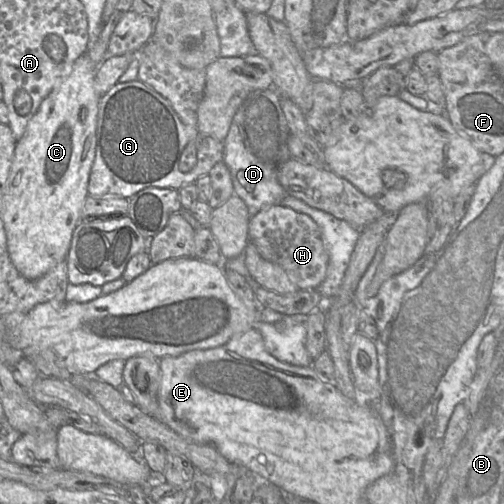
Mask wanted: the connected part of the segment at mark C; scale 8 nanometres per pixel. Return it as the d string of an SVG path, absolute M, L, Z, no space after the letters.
M87 52L81 55L74 63L72 72L58 83L51 93L42 101L39 109L29 121L24 135L17 141L8 180L3 194L3 223L7 238L7 248L10 259L18 272L28 279L37 279L50 271L59 262L65 262L70 248L73 231L82 220L82 208L88 193L88 183L91 167L96 153L98 106L101 94L96 87L95 65Z

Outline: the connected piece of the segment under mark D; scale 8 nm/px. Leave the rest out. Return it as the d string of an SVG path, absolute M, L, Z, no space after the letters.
M272 88L250 92L238 107L224 140L222 161L230 171L234 194L244 201L250 216L269 206L280 204L285 197L289 196L277 179L278 165L291 157L287 146L291 130L280 101L281 93L274 92Z

